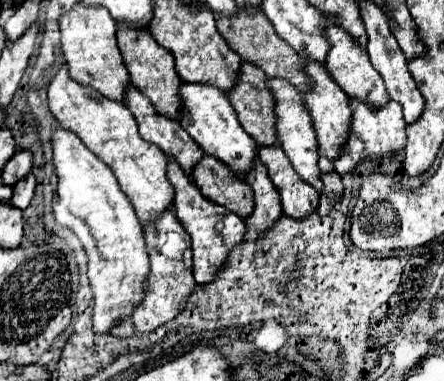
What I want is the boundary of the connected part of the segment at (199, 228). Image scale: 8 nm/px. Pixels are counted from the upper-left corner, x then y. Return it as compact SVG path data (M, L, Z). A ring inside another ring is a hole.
M170 159L168 163L168 179L176 189L176 203L174 203L176 217L192 239L194 279L198 285L206 285L214 281L218 267L226 263L226 253L230 253L230 249L234 249L234 245L238 245L238 241L244 239L244 233L246 233L244 219L240 219L234 213L228 213L226 209L222 209L222 205L208 201L196 187L196 183L192 183L188 175L180 169L180 165L174 163L174 159Z

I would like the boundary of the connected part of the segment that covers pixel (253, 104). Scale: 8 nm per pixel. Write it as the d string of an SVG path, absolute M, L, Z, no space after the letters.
M242 63L242 67L240 67L240 79L236 83L236 89L228 93L228 99L230 99L232 107L236 109L238 119L242 123L244 131L248 135L252 135L252 139L260 147L280 145L278 131L276 131L276 125L274 125L274 95L268 91L266 75L262 73L262 69L258 69L256 65L250 65L250 63Z

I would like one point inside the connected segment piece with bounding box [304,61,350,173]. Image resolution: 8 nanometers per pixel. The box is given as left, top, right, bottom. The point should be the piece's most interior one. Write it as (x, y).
(330, 111)

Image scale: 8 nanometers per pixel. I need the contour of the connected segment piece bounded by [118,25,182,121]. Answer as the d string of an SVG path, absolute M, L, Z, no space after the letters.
M128 25L118 27L118 47L132 77L132 85L152 101L156 113L178 121L178 113L182 113L182 97L178 99L178 85L182 85L182 81L174 69L174 55L160 47L148 29L130 29Z

